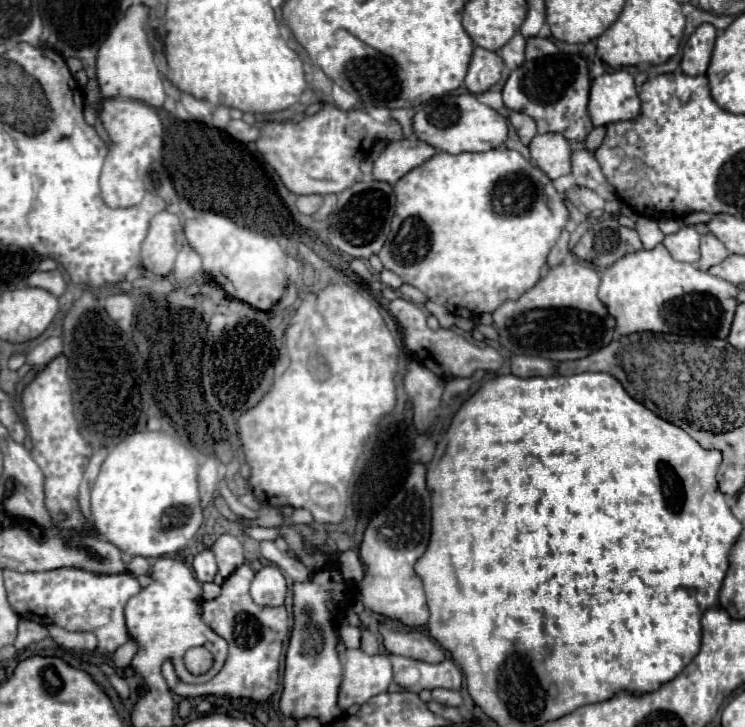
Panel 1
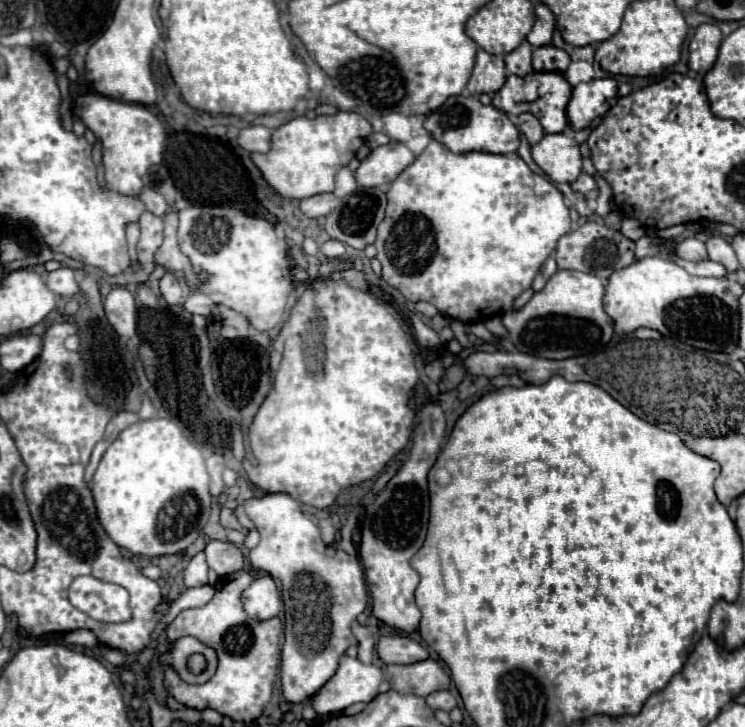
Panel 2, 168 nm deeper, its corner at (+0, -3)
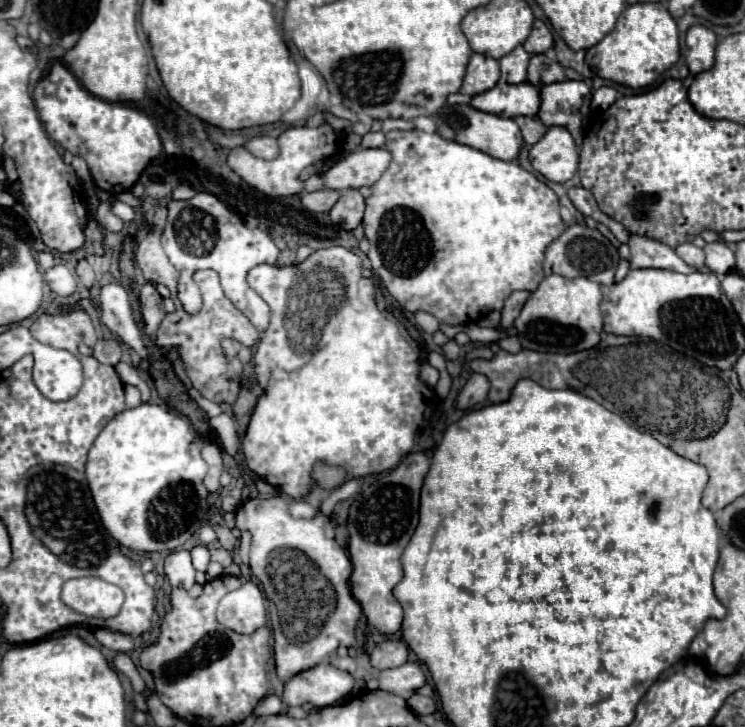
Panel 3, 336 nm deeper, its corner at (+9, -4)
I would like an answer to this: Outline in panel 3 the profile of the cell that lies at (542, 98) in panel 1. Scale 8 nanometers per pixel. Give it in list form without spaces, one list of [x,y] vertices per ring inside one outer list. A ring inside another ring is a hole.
[[[498,82],[496,88],[474,96],[470,102],[476,110],[498,114],[498,116],[530,116],[536,118],[540,110],[540,90],[530,82],[524,84],[506,84]]]

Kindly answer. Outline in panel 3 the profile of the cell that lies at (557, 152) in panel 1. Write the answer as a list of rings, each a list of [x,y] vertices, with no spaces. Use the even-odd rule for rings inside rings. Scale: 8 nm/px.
[[[550,128],[528,154],[536,172],[550,182],[568,182],[578,170],[578,150],[566,128]]]

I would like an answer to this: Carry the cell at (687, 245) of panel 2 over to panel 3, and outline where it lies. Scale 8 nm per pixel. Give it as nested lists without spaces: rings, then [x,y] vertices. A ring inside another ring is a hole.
[[[684,242],[676,248],[676,254],[690,266],[694,266],[696,270],[704,268],[704,252],[702,248],[696,248],[692,242]]]

